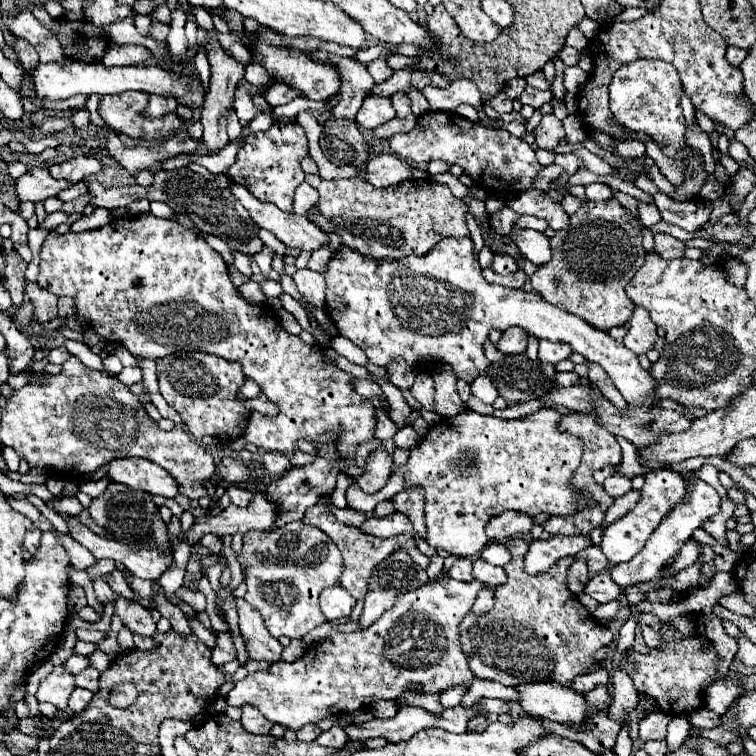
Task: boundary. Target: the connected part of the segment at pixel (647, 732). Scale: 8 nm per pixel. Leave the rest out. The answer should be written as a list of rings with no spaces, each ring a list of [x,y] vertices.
[[[654,712],[650,714],[644,722],[640,722],[640,740],[664,740],[666,738],[666,726],[672,720],[670,714],[664,712]]]

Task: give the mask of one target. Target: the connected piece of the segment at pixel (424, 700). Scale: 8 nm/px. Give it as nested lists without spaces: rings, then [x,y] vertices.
[[[406,694],[406,696],[402,696],[402,702],[406,702],[408,706],[412,704],[418,708],[424,708],[424,710],[442,710],[438,698],[440,698],[440,694],[420,694],[420,696]]]

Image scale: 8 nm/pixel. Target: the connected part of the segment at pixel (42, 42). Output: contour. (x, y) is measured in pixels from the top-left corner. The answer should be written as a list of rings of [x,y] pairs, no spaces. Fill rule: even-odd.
[[[20,8],[14,14],[14,18],[10,20],[8,28],[14,36],[24,38],[26,42],[30,42],[36,48],[40,62],[66,62],[68,60],[62,54],[62,46],[60,46],[56,34],[52,30],[48,30],[44,24],[40,24],[40,20],[36,20],[28,8]]]

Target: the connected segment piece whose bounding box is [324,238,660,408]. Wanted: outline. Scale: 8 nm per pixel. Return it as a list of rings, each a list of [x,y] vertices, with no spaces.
[[[446,238],[438,242],[428,254],[424,256],[408,256],[402,260],[380,260],[368,262],[356,256],[354,250],[348,246],[340,246],[342,258],[332,258],[328,262],[328,270],[324,272],[326,278],[326,306],[332,322],[338,326],[340,334],[352,340],[358,348],[362,348],[370,362],[378,366],[386,366],[392,358],[402,356],[412,366],[420,362],[428,362],[432,366],[452,366],[460,380],[472,382],[480,374],[486,374],[490,362],[482,354],[482,344],[488,338],[492,328],[508,330],[510,326],[520,326],[538,338],[546,338],[552,342],[566,342],[572,346],[574,352],[588,358],[588,362],[598,364],[610,376],[614,386],[620,390],[628,406],[642,406],[642,408],[658,408],[660,398],[656,396],[656,380],[638,364],[638,356],[632,354],[624,344],[616,342],[606,332],[586,324],[582,318],[568,314],[540,298],[532,292],[522,292],[506,286],[490,284],[482,278],[482,268],[472,254],[472,240],[470,238]]]

